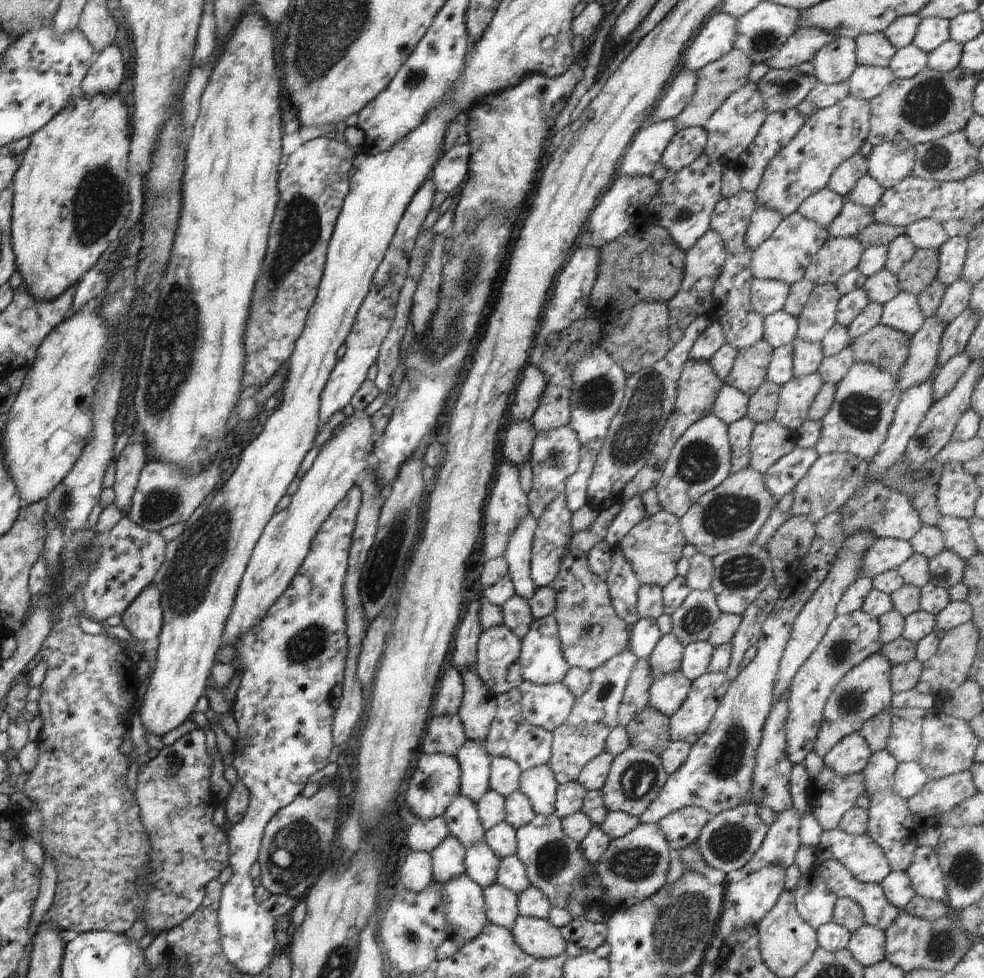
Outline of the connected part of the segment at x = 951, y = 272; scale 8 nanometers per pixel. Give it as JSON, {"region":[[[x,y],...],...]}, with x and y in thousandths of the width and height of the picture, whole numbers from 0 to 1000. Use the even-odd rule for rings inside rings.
{"region":[[[978,241],[964,243],[958,252],[955,252],[952,286],[955,286],[962,294],[976,286],[983,258],[984,245]]]}

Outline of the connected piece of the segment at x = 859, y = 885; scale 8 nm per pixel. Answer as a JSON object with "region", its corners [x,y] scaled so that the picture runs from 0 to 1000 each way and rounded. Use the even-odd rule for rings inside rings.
{"region":[[[832,870],[828,876],[827,891],[839,908],[851,917],[868,920],[876,928],[880,946],[900,952],[916,930],[902,923],[895,906],[870,900],[868,894],[847,876]]]}

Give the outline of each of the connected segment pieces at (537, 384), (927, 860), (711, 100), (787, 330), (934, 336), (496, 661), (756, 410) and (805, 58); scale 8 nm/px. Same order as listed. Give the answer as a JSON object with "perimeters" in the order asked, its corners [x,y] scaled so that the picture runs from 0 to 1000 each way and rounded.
{"perimeters":[[[[536,372],[522,399],[515,425],[520,429],[540,429],[553,405],[556,393],[553,380],[543,372]]],[[[943,865],[932,866],[929,881],[920,894],[925,898],[927,909],[937,918],[961,922],[961,902],[951,876],[951,869]]],[[[745,50],[731,61],[715,67],[707,74],[707,94],[701,100],[699,108],[684,122],[685,133],[691,134],[699,130],[714,131],[722,119],[743,98],[760,85],[760,74],[764,64],[760,57],[752,51]]],[[[796,318],[783,321],[777,325],[775,348],[787,357],[806,352],[810,347],[811,335],[809,324]]],[[[946,324],[940,327],[939,332],[929,342],[925,348],[925,358],[915,384],[911,391],[913,399],[919,402],[927,395],[933,395],[947,384],[947,378],[951,376],[953,360],[955,360],[955,348],[963,331],[957,331],[955,327]]],[[[513,639],[499,641],[490,646],[485,657],[483,681],[486,691],[490,693],[490,697],[494,697],[499,710],[506,711],[518,708],[520,703],[528,703],[533,696],[528,682],[528,667],[529,653]]],[[[778,389],[762,406],[759,427],[767,434],[788,428],[788,423],[792,419],[793,399],[791,393]]],[[[813,29],[790,51],[790,57],[778,61],[776,65],[784,71],[803,71],[816,64],[825,64],[829,53],[847,40],[848,37],[839,31]]]]}

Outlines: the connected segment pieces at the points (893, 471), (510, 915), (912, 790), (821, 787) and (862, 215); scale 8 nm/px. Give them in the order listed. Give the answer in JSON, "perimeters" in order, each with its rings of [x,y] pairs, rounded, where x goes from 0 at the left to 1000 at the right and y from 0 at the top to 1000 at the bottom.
{"perimeters":[[[[919,466],[898,483],[894,493],[898,497],[921,507],[931,521],[937,537],[951,539],[956,526],[953,522],[953,493],[958,474],[951,470],[943,470],[937,479],[927,481],[921,479]]],[[[503,903],[491,909],[491,916],[496,942],[519,952],[527,937],[525,915]]],[[[932,778],[915,780],[907,800],[907,808],[913,816],[925,818],[944,800],[937,783]]],[[[837,783],[829,796],[823,796],[819,812],[822,824],[837,850],[852,848],[856,834],[870,825],[870,816],[880,814],[876,789],[866,793],[852,793]]],[[[861,206],[852,223],[843,229],[840,237],[845,243],[871,242],[874,236],[888,227],[888,215],[886,213]]]]}

